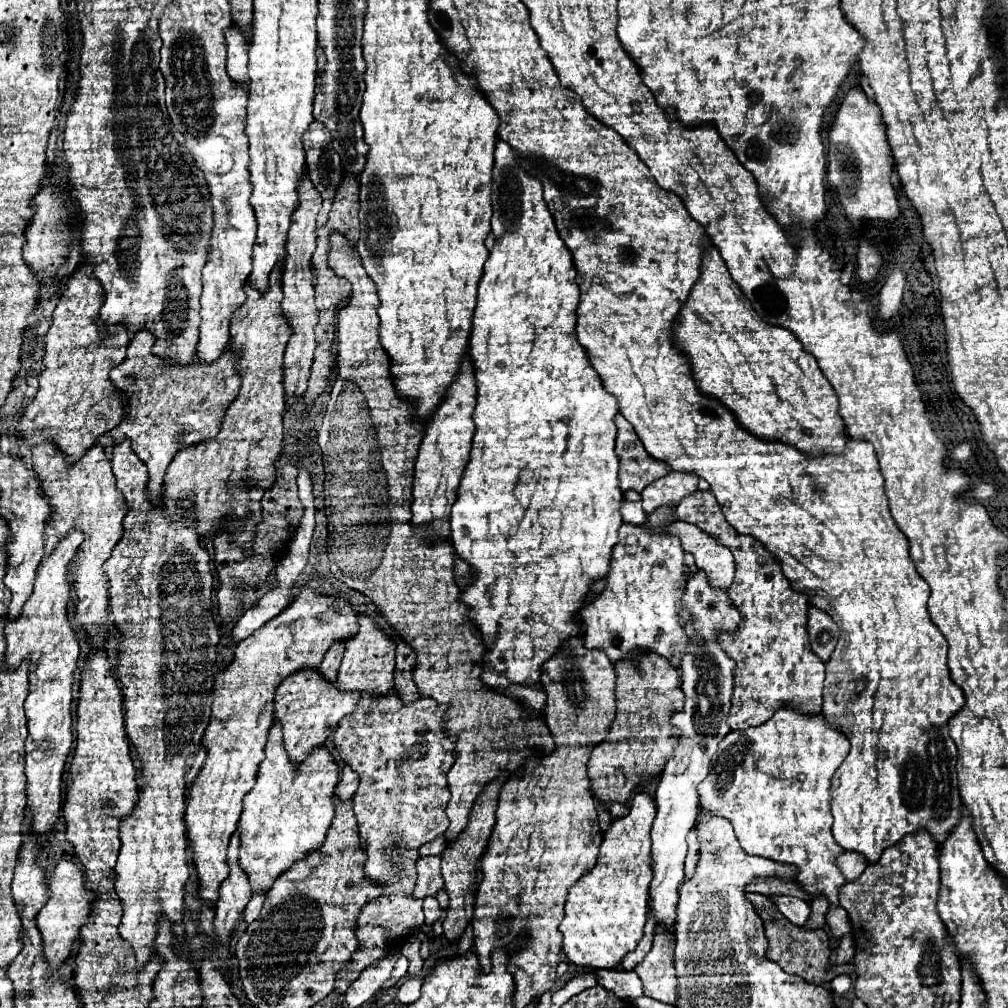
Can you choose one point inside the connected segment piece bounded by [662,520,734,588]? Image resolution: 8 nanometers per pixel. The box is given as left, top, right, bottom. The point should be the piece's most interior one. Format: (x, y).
(718, 563)

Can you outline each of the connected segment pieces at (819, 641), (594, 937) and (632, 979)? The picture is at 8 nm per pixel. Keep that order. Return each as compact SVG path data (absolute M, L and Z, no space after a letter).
M810 606L806 630L808 630L808 638L810 638L810 648L816 652L816 656L822 662L828 662L828 658L840 638L840 630L838 630L836 622L826 612L820 612L814 606Z
M636 794L630 814L614 820L604 834L598 864L586 872L566 896L566 916L560 922L564 934L562 952L580 968L616 968L632 952L648 918L648 882L652 880L651 828L656 802L648 794Z
M594 970L594 976L600 986L612 990L618 998L634 1000L642 996L642 982L634 972L626 970Z

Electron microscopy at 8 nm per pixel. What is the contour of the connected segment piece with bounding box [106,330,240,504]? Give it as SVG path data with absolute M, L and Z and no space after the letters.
M136 332L132 344L128 346L126 360L110 372L110 382L126 404L124 420L106 434L112 440L110 444L120 444L126 438L132 442L132 450L148 468L146 494L152 504L160 500L162 480L176 452L214 438L214 434L218 434L220 430L224 410L230 406L240 390L236 352L226 350L222 358L208 366L200 360L192 362L192 366L178 366L166 364L162 358L154 356L154 342L156 338L152 332Z

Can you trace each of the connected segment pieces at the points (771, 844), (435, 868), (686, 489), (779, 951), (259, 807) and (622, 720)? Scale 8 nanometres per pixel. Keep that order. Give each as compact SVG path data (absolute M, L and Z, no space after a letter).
M784 706L762 726L748 728L744 732L730 732L718 746L716 758L710 766L710 774L698 786L700 806L708 814L720 814L732 822L736 838L746 854L770 858L774 862L792 864L796 868L794 882L810 896L826 896L830 906L838 906L840 886L848 880L836 866L836 856L842 848L832 836L832 812L830 812L830 780L840 762L848 756L848 738L830 726L822 714L796 714Z
M442 854L426 856L426 858L418 860L418 864L416 864L418 882L416 882L416 888L414 888L414 898L436 896L442 890L444 878L442 878L442 872L440 872L440 862L442 862Z
M670 472L668 476L644 488L642 508L646 514L652 514L654 510L668 506L670 520L676 520L676 504L680 504L682 498L686 498L688 494L694 494L696 490L698 490L698 478L694 474Z
M748 894L748 900L752 902L752 906L756 906L756 912L760 914L762 922L764 922L764 930L766 930L766 938L768 938L768 950L766 950L766 958L780 964L780 968L784 972L796 974L800 978L804 978L806 982L812 984L820 984L824 974L828 972L830 966L830 940L828 934L824 930L806 930L800 926L790 924L780 912L778 908L762 894Z
M274 724L268 734L266 758L260 764L254 788L244 796L240 830L240 868L252 882L252 892L266 894L274 880L294 862L320 850L334 818L334 788L340 780L336 762L326 746L316 748L296 770L282 746L282 728Z
M640 654L638 666L632 660L618 662L616 666L616 720L608 732L608 738L592 748L588 762L590 790L594 798L606 808L620 802L626 804L634 788L642 782L658 776L664 770L664 762L674 754L676 730L670 724L674 710L684 708L684 694L678 686L678 672L668 660L656 654Z

